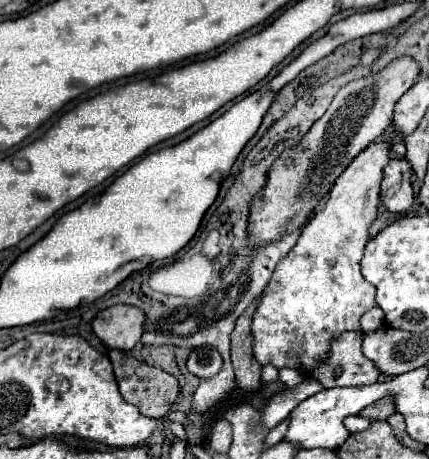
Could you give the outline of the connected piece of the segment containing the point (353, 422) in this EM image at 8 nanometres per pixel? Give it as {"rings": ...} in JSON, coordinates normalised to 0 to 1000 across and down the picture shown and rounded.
{"rings":[[[811,906],[811,911],[802,911],[802,928],[816,941],[844,941],[844,937],[853,937],[858,924],[862,924],[862,915],[848,915],[844,906]]]}

